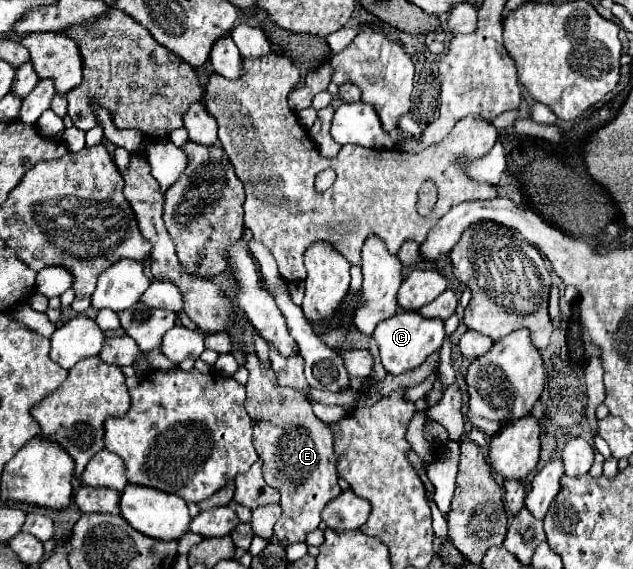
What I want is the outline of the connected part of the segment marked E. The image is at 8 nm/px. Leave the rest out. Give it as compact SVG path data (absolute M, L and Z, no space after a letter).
M253 353L245 355L249 371L245 409L253 419L253 447L263 459L265 481L281 493L283 515L275 523L275 537L283 547L301 543L321 523L323 507L341 493L337 483L337 455L331 429L313 415L299 391L283 389L275 381L269 363L263 363Z

